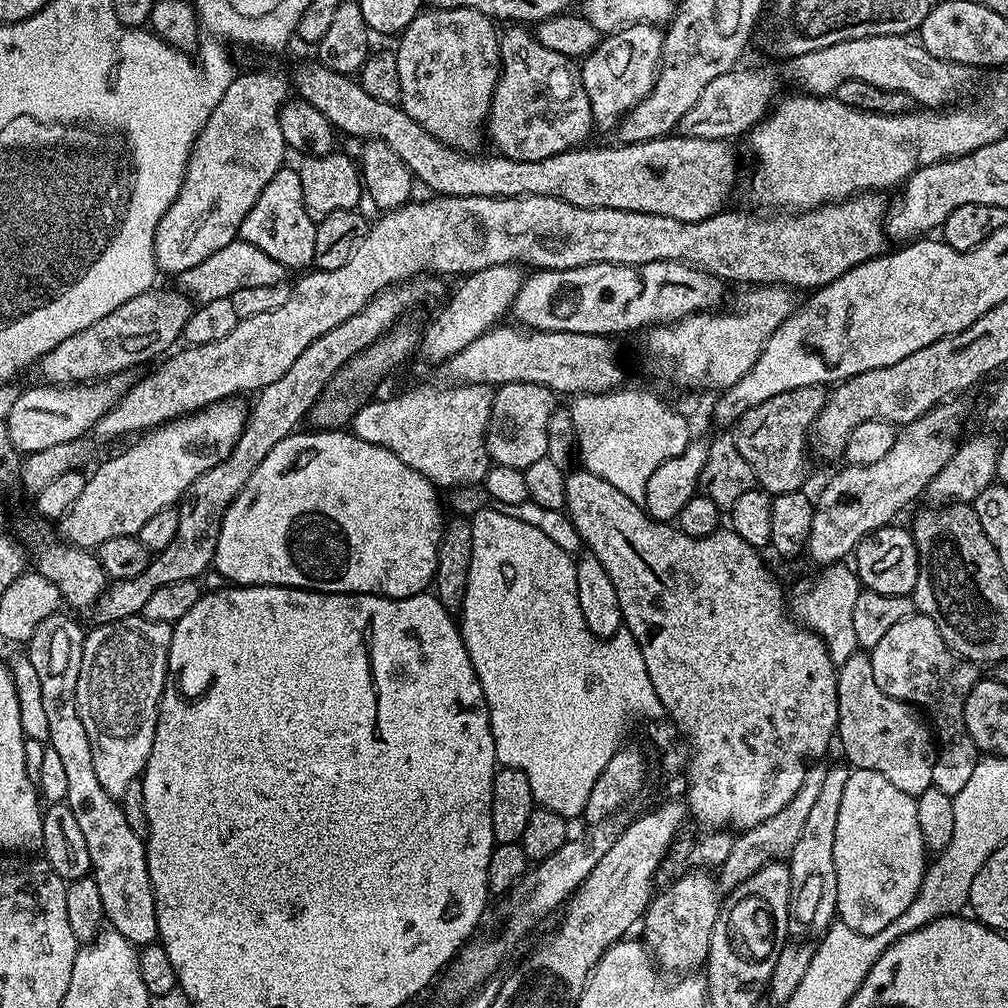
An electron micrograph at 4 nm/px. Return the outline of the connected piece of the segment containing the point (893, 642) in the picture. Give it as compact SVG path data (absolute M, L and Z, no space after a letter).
M923 614L897 622L878 641L878 646L870 649L870 656L874 682L878 682L882 694L890 694L890 698L911 704L930 721L938 745L932 787L942 790L947 796L956 796L958 790L966 787L982 755L966 730L964 717L966 698L981 679L981 669L949 651L938 626Z

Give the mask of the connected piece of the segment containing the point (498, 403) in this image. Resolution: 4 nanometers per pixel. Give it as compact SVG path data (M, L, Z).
M534 382L502 384L492 397L488 423L488 459L492 464L523 469L547 456L547 423L558 407L557 397L546 386Z

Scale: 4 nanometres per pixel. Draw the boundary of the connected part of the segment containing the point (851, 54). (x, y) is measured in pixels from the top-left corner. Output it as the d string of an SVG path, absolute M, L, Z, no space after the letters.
M867 36L866 38L854 38L846 42L838 42L834 46L826 46L822 50L814 50L810 54L791 57L788 72L801 84L805 93L814 96L830 96L835 93L838 86L847 80L861 80L870 82L870 86L878 86L887 92L901 92L910 94L917 105L928 110L940 110L951 105L955 96L960 96L972 84L973 69L966 64L946 62L942 58L934 58L915 39L908 36Z

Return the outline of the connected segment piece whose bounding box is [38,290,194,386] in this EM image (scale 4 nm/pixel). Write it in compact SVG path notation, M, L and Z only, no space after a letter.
M149 290L130 298L130 302L122 302L122 306L118 306L118 310L110 310L110 314L106 314L106 318L98 318L98 322L86 326L86 330L78 330L78 334L70 334L70 338L58 342L58 346L54 346L54 350L50 350L38 361L39 379L45 384L61 386L87 384L97 380L106 380L110 376L120 376L127 368L136 368L139 364L146 363L147 360L155 361L161 354L167 353L173 347L171 344L183 337L184 327L190 314L194 311L194 304L179 290L156 291Z

